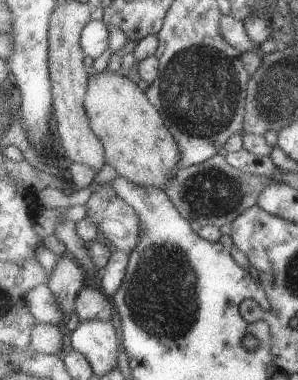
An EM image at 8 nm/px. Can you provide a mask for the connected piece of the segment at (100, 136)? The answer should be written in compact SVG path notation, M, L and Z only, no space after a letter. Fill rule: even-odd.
M107 68L97 73L87 73L84 106L89 129L104 149L104 163L112 167L119 176L136 182L137 185L163 189L164 181L177 171L179 152L175 140L162 122L160 113L149 103L147 94L137 86L136 81L131 81L121 73L113 73Z

